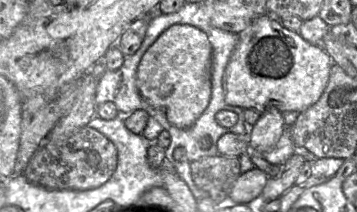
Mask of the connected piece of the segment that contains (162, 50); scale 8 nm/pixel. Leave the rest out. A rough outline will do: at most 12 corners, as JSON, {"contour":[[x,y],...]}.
{"contour":[[174,24],[143,55],[136,85],[172,125],[209,105],[212,46]]}

